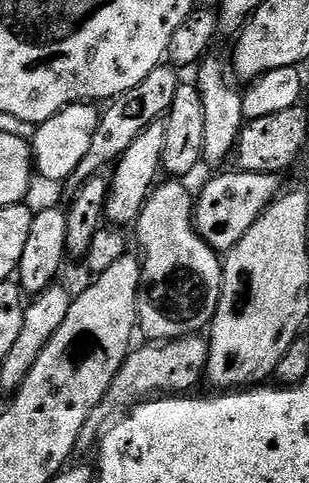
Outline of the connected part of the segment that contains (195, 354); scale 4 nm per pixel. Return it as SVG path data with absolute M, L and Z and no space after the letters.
M201 335L181 336L179 340L146 342L143 345L143 348L135 347L126 357L108 394L100 402L100 406L92 410L88 422L84 422L84 430L80 430L78 439L79 449L93 449L97 445L104 429L111 423L110 416L117 417L123 410L129 410L134 405L157 397L159 394L193 393L197 389L194 387L200 382L203 383L210 346Z

